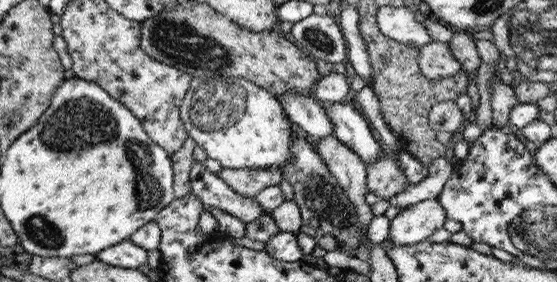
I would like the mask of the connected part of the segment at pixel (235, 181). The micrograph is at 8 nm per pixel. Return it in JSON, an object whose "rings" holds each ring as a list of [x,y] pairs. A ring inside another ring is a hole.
{"rings":[[[241,168],[223,169],[216,176],[224,181],[234,193],[245,198],[255,198],[260,190],[269,186],[277,186],[282,179],[280,168]]]}

